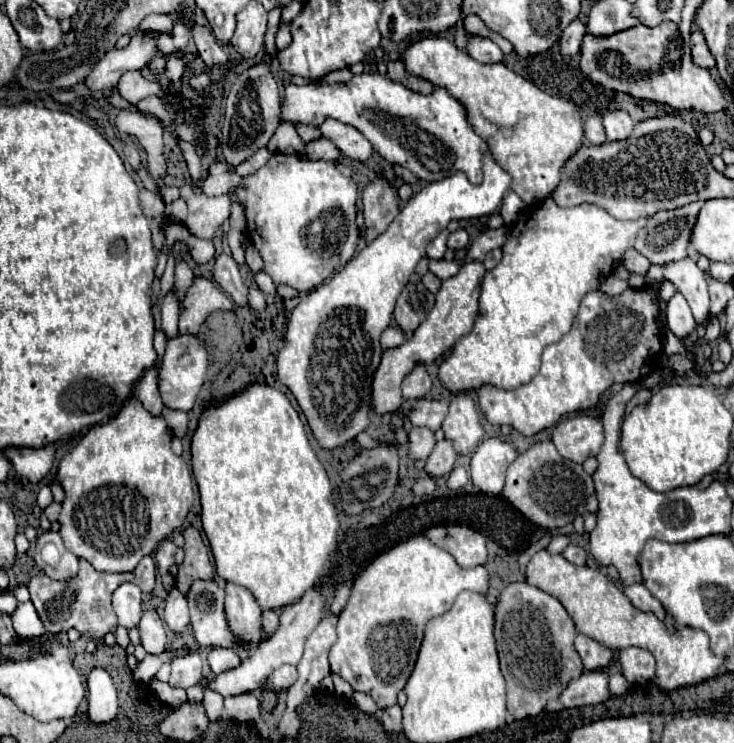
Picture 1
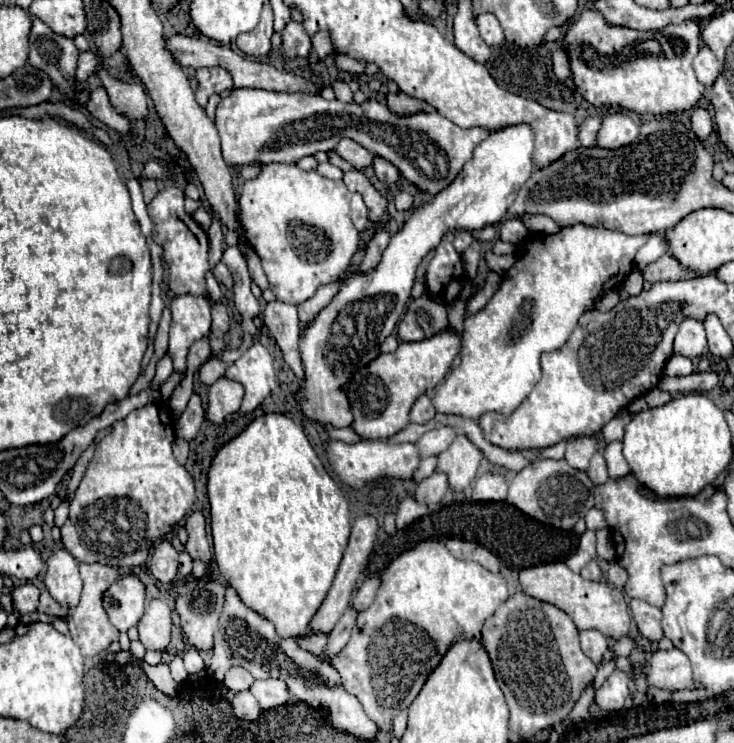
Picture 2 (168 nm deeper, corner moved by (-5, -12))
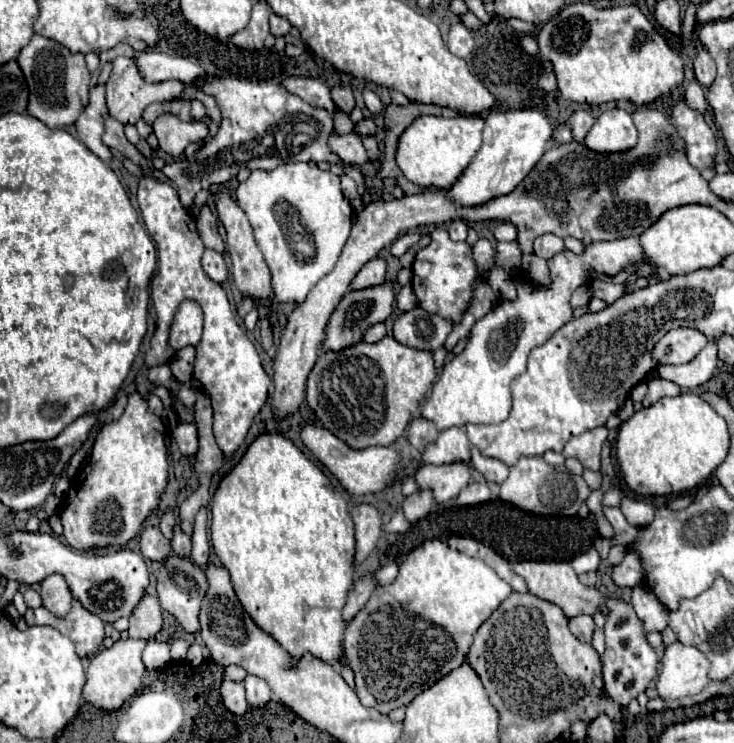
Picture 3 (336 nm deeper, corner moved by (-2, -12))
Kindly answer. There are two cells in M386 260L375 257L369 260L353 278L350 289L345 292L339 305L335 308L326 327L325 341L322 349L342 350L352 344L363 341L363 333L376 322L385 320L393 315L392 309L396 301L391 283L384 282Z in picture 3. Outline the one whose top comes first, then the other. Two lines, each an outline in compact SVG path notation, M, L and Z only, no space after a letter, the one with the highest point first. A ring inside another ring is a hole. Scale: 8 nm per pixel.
M375 257L369 260L353 278L350 289L365 290L384 283L386 260Z
M384 282L379 286L365 290L348 289L327 324L322 349L342 350L347 346L363 341L363 333L365 333L366 328L376 322L386 322L385 320L393 315L392 309L395 301L396 296L393 294L391 283Z

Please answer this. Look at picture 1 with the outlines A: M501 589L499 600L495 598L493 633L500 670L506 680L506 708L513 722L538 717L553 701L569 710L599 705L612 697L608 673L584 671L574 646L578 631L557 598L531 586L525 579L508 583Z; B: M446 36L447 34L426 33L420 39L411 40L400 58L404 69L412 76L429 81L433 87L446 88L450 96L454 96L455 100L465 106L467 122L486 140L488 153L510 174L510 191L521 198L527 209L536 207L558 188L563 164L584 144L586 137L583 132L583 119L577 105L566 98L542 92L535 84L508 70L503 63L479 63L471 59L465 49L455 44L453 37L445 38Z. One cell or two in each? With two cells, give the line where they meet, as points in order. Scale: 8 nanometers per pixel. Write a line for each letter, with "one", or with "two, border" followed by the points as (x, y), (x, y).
A: two, border (583, 670), (577, 677), (572, 678), (567, 683), (556, 699), (557, 701)
B: one

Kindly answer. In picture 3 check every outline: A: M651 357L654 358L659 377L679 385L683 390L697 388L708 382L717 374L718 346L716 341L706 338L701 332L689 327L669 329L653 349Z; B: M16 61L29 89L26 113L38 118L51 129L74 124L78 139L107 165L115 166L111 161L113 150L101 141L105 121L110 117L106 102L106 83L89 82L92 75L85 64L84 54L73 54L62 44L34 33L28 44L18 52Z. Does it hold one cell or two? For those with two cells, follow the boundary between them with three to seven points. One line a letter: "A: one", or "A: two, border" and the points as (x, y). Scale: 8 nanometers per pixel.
A: two, border (710, 340), (689, 361), (678, 364), (658, 365)
B: two, border (91, 83), (88, 89), (87, 103), (78, 114), (74, 123)

